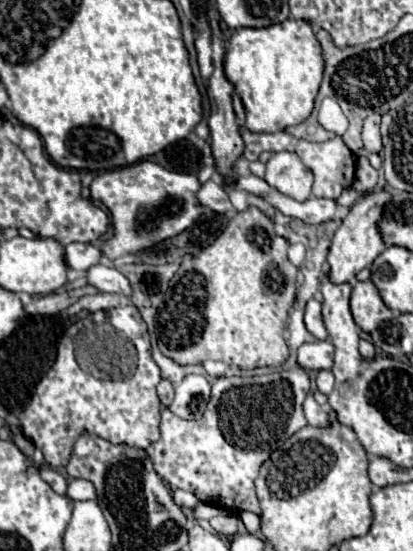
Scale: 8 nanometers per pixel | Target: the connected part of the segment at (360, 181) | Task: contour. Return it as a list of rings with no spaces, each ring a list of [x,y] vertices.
[[[358,157],[356,161],[356,179],[354,179],[354,189],[358,193],[368,193],[376,187],[378,183],[378,171],[368,163],[366,157]]]

